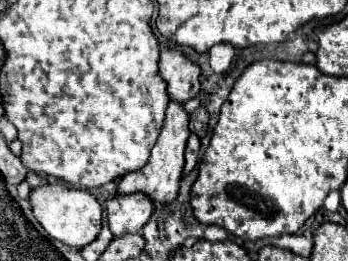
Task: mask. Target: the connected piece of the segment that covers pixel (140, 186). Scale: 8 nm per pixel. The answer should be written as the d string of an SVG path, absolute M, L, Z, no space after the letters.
M170 101L168 109L166 109L166 119L164 119L160 137L158 137L156 145L152 147L148 163L142 169L126 173L118 183L118 193L142 191L154 203L164 203L164 205L172 203L176 199L178 187L180 187L180 177L182 177L182 169L184 169L184 149L186 149L188 137L190 137L190 129L188 129L188 113L186 113L186 109L182 107L182 103Z

